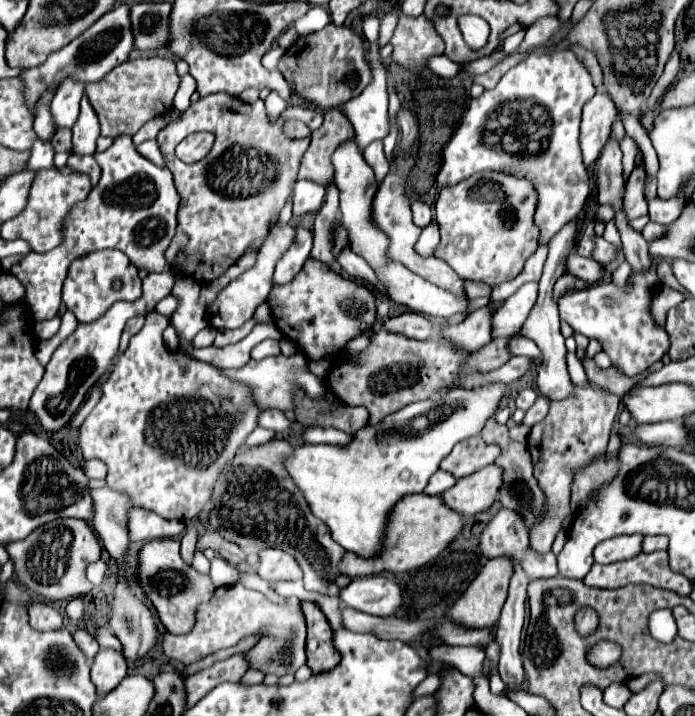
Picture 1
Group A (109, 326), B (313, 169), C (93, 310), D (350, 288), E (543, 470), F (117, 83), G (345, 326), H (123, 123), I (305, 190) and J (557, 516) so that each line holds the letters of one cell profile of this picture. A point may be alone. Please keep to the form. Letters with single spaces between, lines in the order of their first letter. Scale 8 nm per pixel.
A
B
C
D G
E J
F H
I

